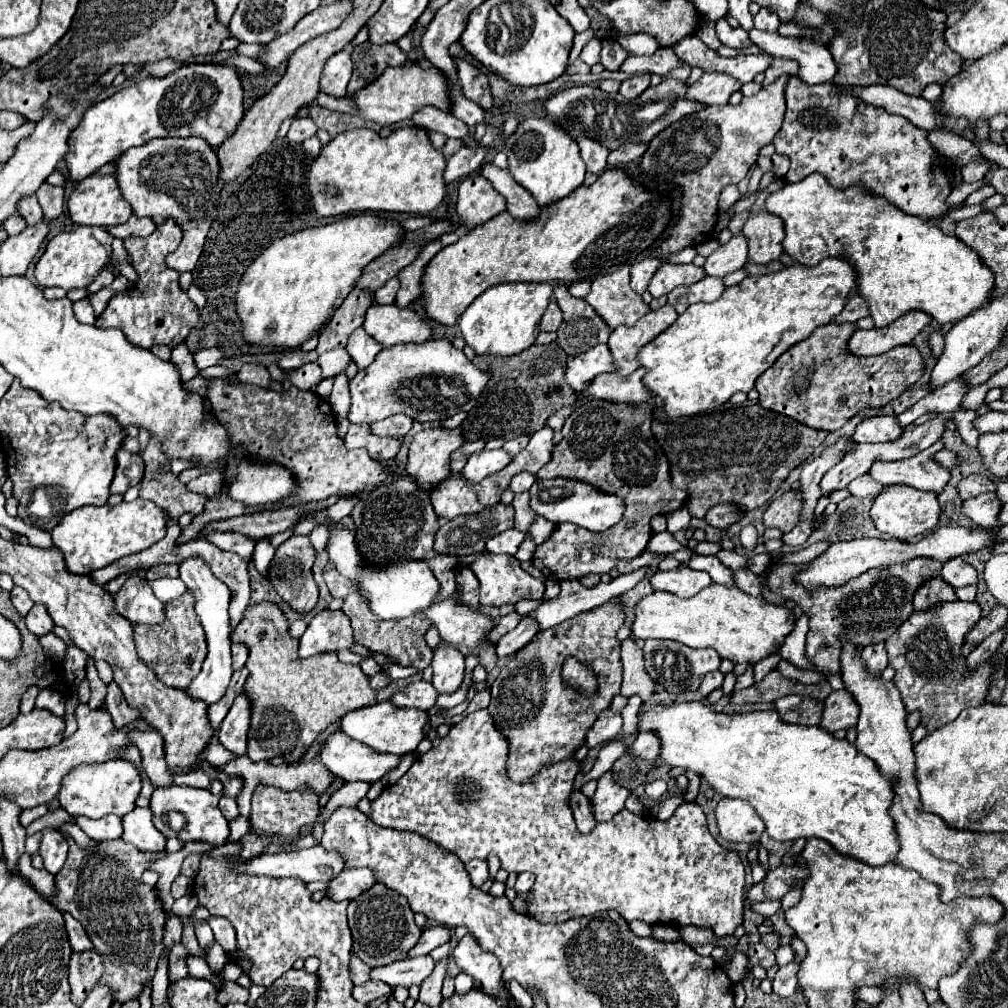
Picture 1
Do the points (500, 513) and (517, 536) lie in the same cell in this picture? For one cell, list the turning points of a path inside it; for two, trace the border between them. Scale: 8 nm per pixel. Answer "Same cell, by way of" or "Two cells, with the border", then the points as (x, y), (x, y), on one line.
Two cells, with the border (486, 550), (486, 543), (491, 538), (493, 538), (493, 536), (501, 534), (501, 532), (505, 532), (505, 530), (510, 530), (514, 527)

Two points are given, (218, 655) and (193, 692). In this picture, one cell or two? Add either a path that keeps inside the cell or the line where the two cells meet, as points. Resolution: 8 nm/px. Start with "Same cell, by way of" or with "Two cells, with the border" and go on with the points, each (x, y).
Same cell, by way of (210, 682)

